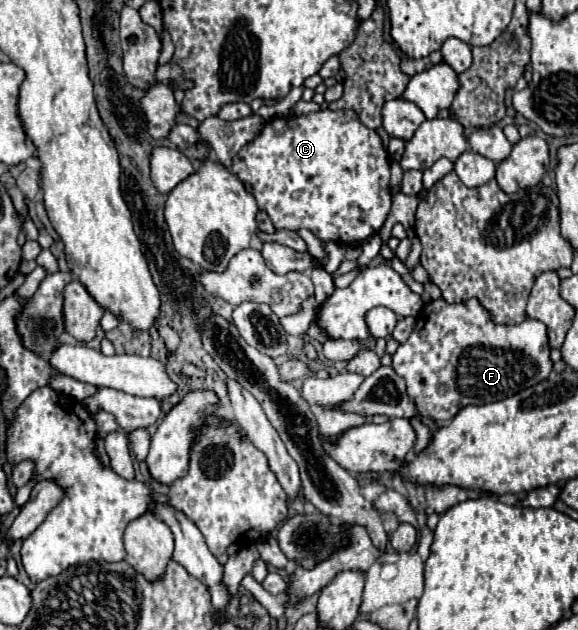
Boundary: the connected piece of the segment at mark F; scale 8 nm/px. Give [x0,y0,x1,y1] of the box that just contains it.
[392,298,552,422]

